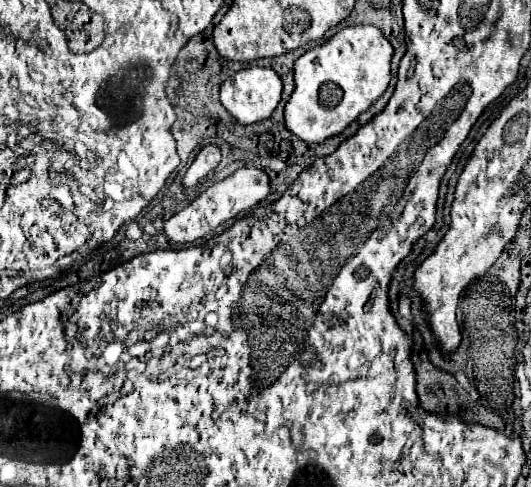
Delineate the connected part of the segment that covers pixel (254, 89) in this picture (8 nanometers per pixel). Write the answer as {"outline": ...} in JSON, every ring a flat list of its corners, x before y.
{"outline":[[246,67,246,69,240,69,230,79,226,79,222,83,222,87,220,87,222,105,242,125,250,125,250,123,258,123,258,121,268,119,272,115,272,111,276,109,276,105,280,103,280,95,282,95,282,81,278,77,278,73,274,69,270,69,270,67]]}

